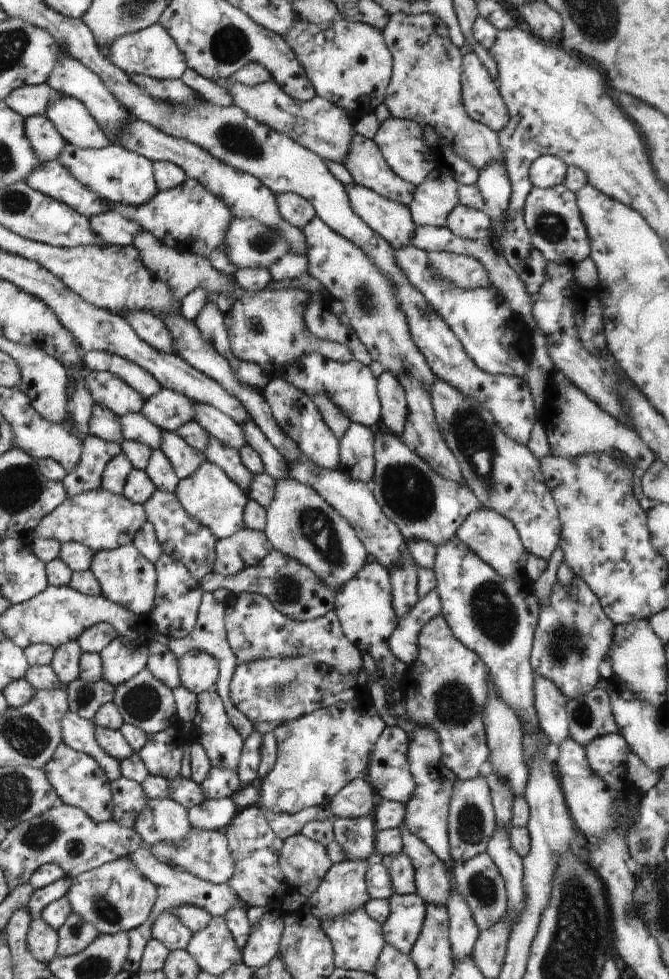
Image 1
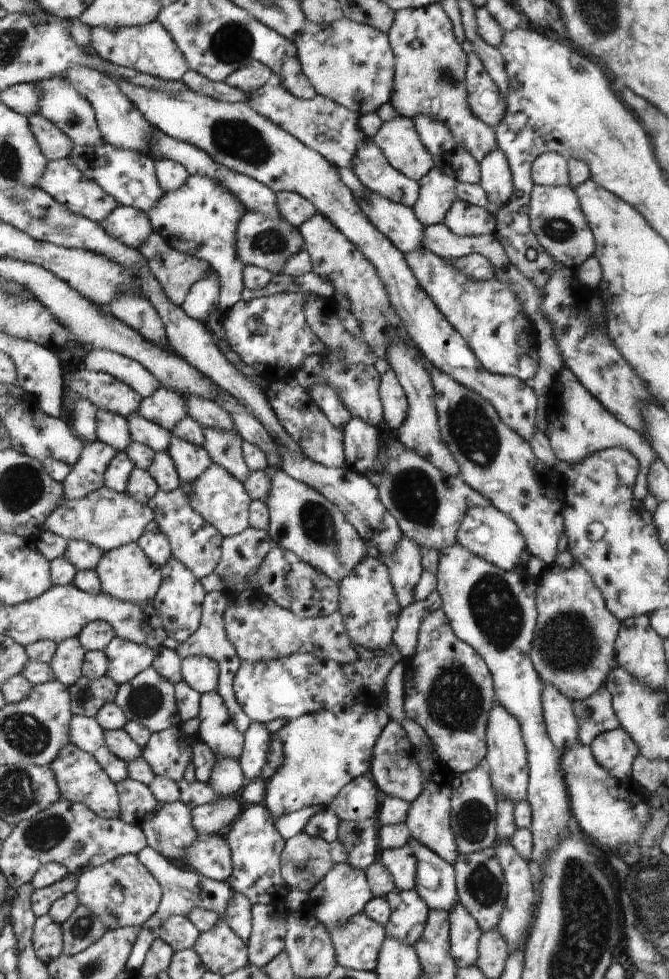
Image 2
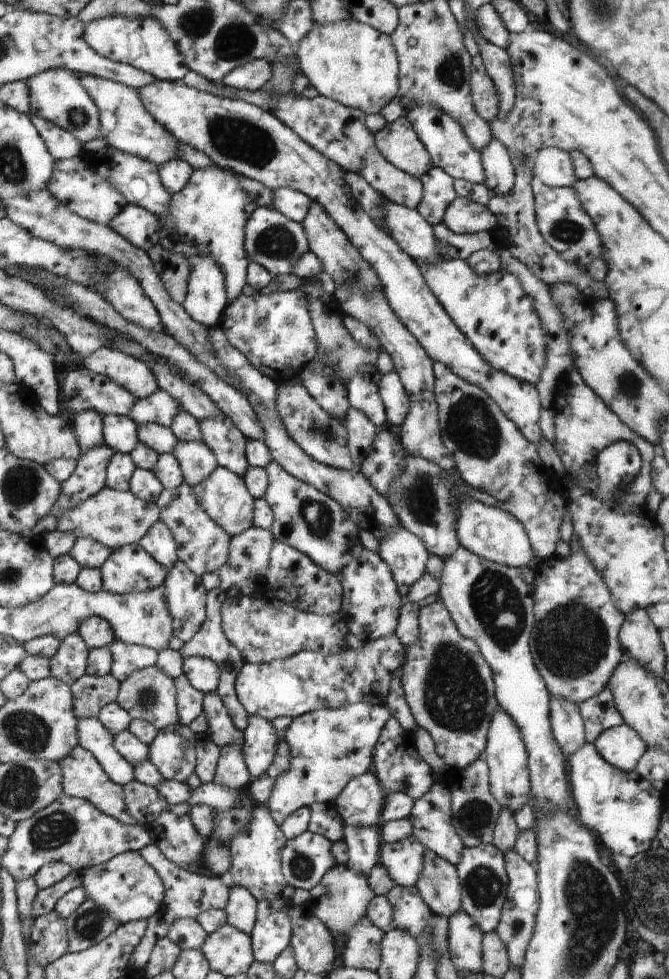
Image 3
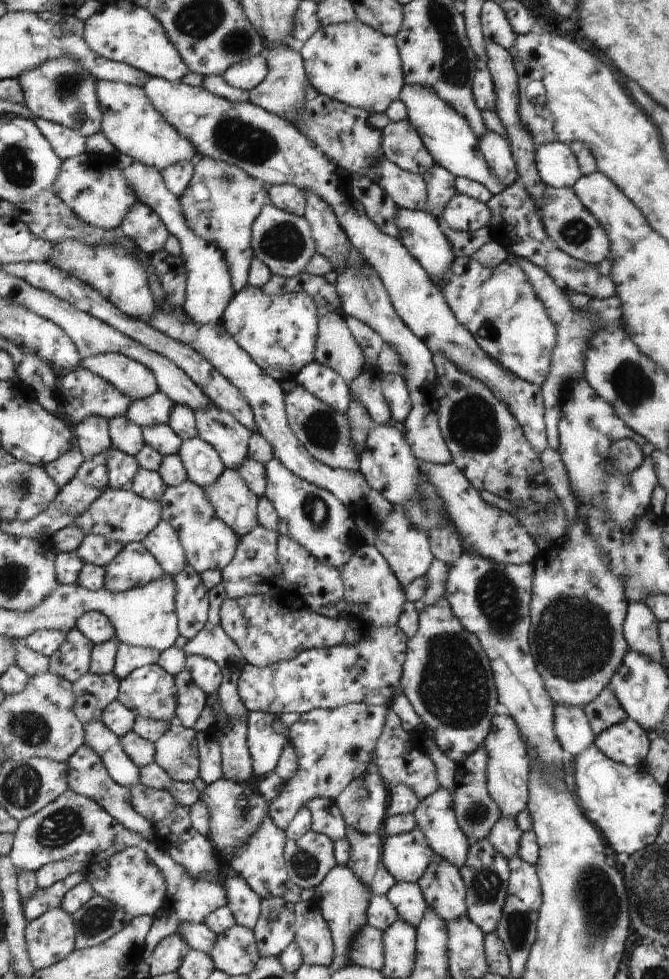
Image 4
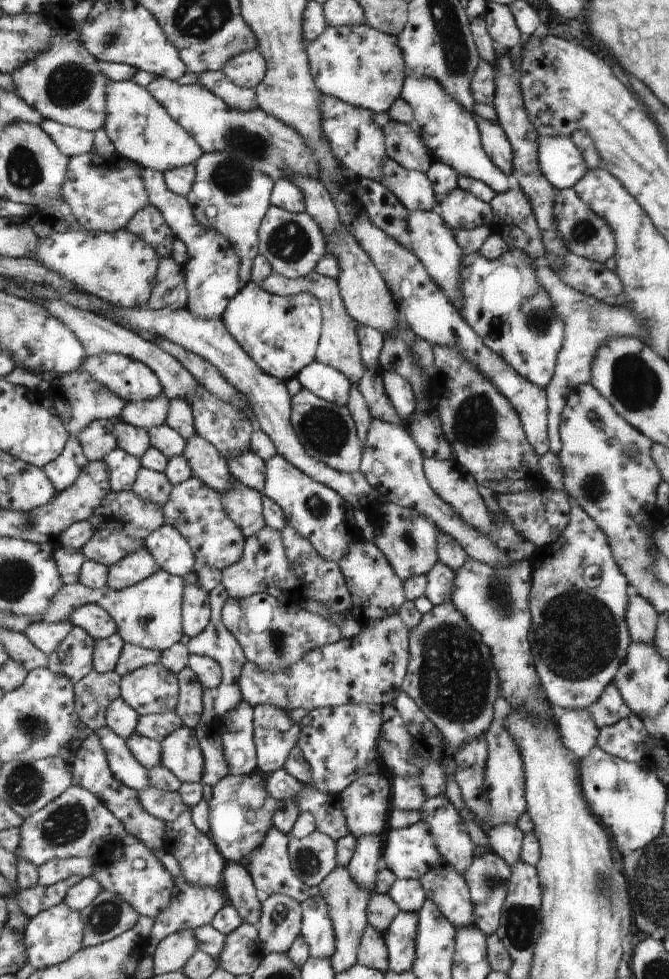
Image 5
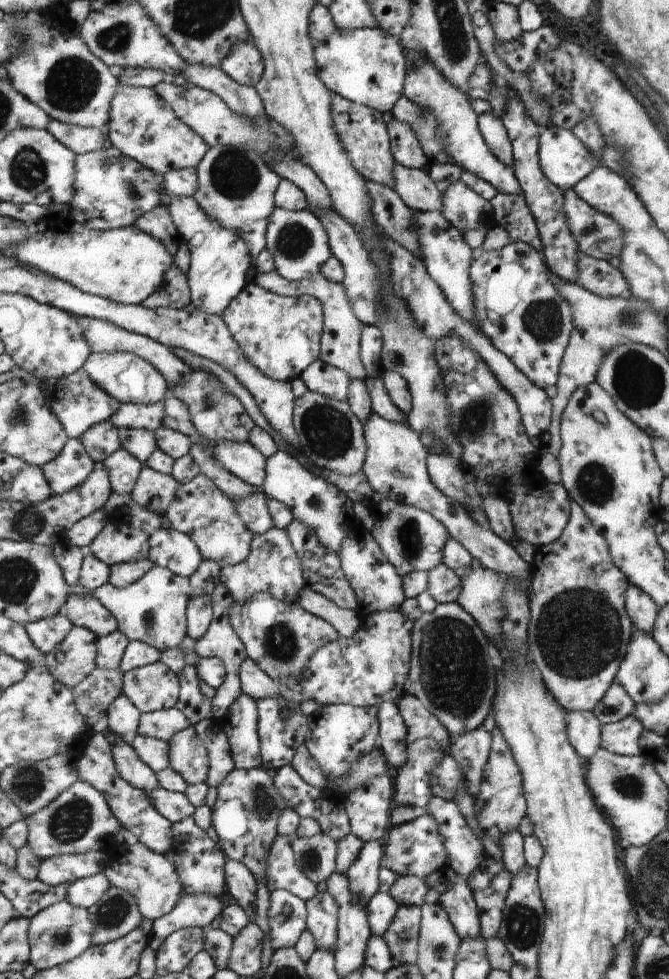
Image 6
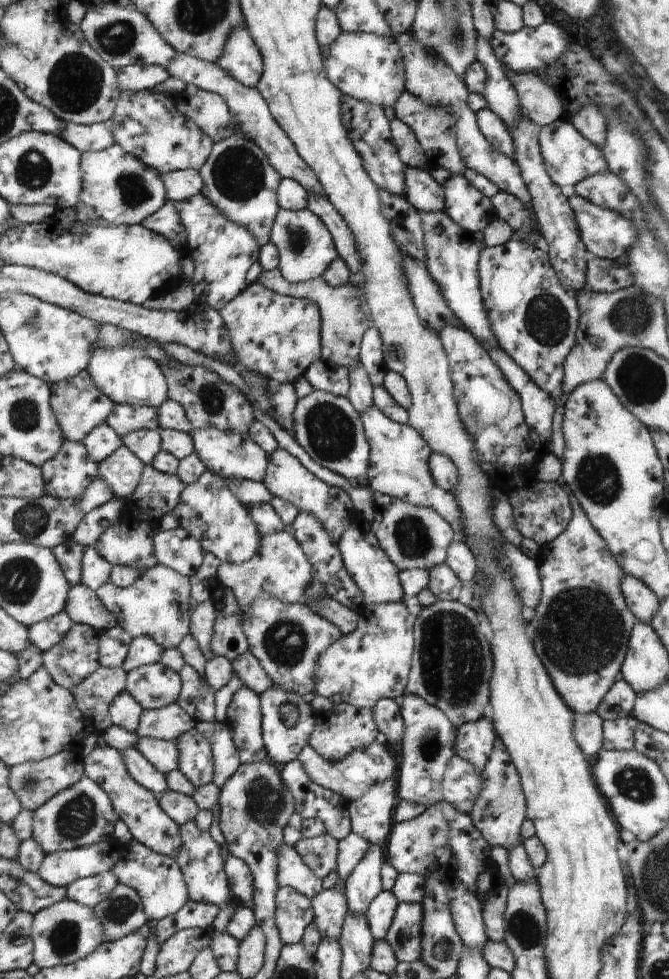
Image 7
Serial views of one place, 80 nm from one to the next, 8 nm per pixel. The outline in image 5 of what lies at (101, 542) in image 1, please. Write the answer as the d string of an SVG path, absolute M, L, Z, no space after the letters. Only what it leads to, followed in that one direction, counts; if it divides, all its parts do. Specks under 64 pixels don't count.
M111 491L87 520L96 531L118 528L125 536L140 540L165 524L163 508L142 502L131 491Z

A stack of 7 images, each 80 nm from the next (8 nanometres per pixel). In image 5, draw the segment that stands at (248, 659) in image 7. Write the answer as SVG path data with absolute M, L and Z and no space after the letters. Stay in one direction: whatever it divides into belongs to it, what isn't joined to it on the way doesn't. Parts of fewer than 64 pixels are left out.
M392 615L363 622L361 631L354 638L342 638L314 649L288 671L266 672L256 664L246 662L239 676L242 699L252 707L270 704L288 711L362 703L392 706L406 676L410 658L409 631L399 615Z

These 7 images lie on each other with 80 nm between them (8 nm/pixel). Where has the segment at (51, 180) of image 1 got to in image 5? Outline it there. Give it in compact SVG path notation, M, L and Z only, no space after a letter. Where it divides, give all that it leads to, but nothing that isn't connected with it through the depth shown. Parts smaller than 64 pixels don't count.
M95 152L70 157L68 180L62 188L65 192L62 198L82 229L108 233L123 230L126 228L126 224L132 220L132 216L138 213L138 210L144 210L144 206L150 205L150 198L148 198L148 192L144 188L140 170L142 168L137 163L124 158L117 152L113 153L108 160L104 160Z

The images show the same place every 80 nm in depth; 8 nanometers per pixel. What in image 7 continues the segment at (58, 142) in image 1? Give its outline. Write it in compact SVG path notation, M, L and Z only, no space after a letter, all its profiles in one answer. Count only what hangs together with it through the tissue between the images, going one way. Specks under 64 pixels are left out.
M63 122L61 138L72 144L80 153L102 151L114 143L112 130L104 123L92 125L66 124Z

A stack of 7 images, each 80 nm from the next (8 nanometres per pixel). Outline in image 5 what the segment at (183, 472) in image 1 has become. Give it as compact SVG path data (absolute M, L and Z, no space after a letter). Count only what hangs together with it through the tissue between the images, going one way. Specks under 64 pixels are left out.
M194 436L188 441L184 456L193 468L192 478L204 481L220 494L232 488L233 477L227 470L226 460L208 440Z

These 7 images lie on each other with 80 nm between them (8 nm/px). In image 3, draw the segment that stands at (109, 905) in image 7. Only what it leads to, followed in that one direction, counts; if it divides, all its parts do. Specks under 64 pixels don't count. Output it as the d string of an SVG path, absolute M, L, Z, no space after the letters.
M88 897L68 918L68 953L85 951L117 930L119 924L97 902Z

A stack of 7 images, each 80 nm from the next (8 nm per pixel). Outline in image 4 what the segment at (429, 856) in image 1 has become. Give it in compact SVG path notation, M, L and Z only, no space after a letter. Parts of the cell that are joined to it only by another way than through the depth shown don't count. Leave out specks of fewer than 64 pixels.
M434 853L417 882L426 904L447 923L465 915L467 893L459 869Z

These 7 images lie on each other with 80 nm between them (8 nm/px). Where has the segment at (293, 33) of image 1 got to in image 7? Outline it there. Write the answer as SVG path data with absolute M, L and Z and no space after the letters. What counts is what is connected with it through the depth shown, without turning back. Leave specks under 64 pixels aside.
M343 30L337 42L328 50L323 50L323 53L329 80L333 81L344 95L378 104L385 109L394 107L406 92L404 54L401 53L395 38L366 31L354 34Z

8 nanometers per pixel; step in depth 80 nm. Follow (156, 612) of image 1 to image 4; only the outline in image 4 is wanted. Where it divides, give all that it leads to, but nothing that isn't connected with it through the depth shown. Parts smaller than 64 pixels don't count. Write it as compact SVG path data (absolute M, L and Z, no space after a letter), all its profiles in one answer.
M186 565L173 577L176 584L176 611L178 632L184 638L194 638L206 624L209 600L201 575Z

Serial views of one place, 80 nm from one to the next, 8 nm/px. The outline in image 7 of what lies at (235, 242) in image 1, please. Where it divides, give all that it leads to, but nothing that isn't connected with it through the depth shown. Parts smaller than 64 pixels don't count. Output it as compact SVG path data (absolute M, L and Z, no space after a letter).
M309 208L300 211L281 209L273 224L272 236L269 242L276 244L280 252L281 276L290 283L306 282L323 277L326 268L332 260L339 257L337 244L328 226L321 221L316 213Z

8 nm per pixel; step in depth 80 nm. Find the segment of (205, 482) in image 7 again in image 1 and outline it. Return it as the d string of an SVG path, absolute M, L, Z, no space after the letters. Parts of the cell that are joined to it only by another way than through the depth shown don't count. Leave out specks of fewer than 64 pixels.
M156 489L143 507L146 520L153 524L157 539L164 546L164 554L173 557L175 561L182 561L198 581L208 572L212 572L216 560L217 538L212 534L212 530L202 526L185 511L176 494Z

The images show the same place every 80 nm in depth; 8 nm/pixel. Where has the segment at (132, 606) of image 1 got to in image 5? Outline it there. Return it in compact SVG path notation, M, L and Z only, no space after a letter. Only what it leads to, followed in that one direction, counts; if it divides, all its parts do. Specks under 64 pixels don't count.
M145 547L140 548L109 567L107 586L115 590L123 590L145 580L158 570L148 550Z

